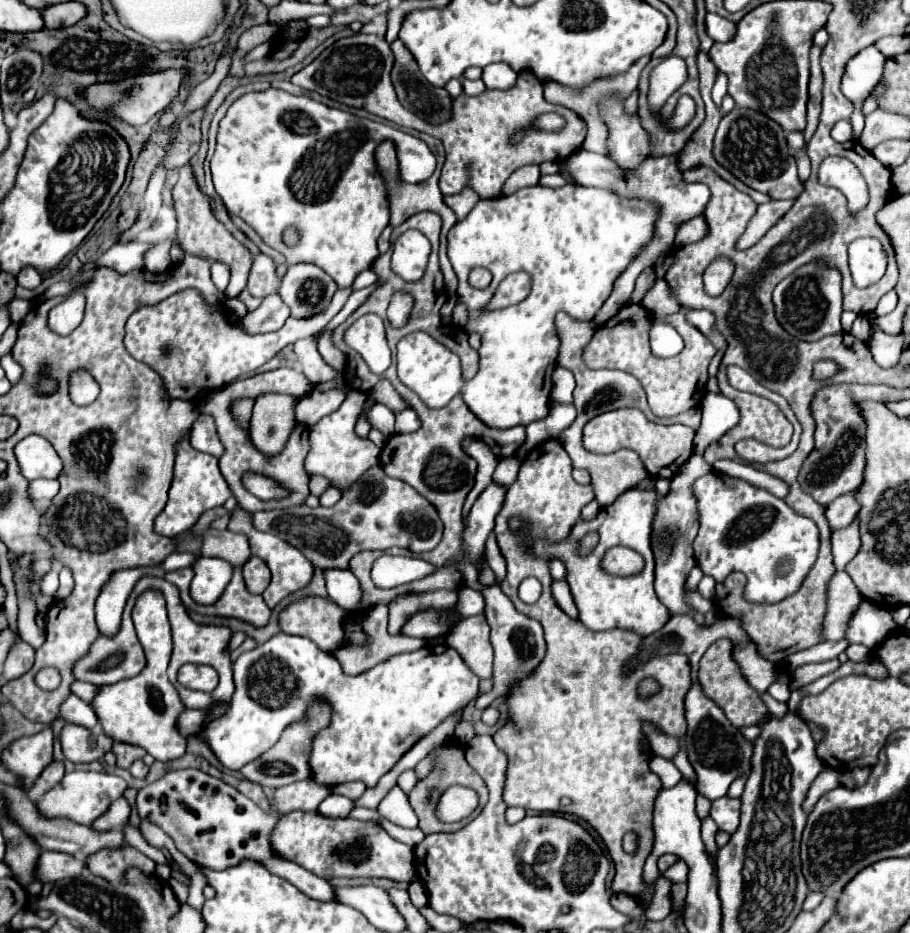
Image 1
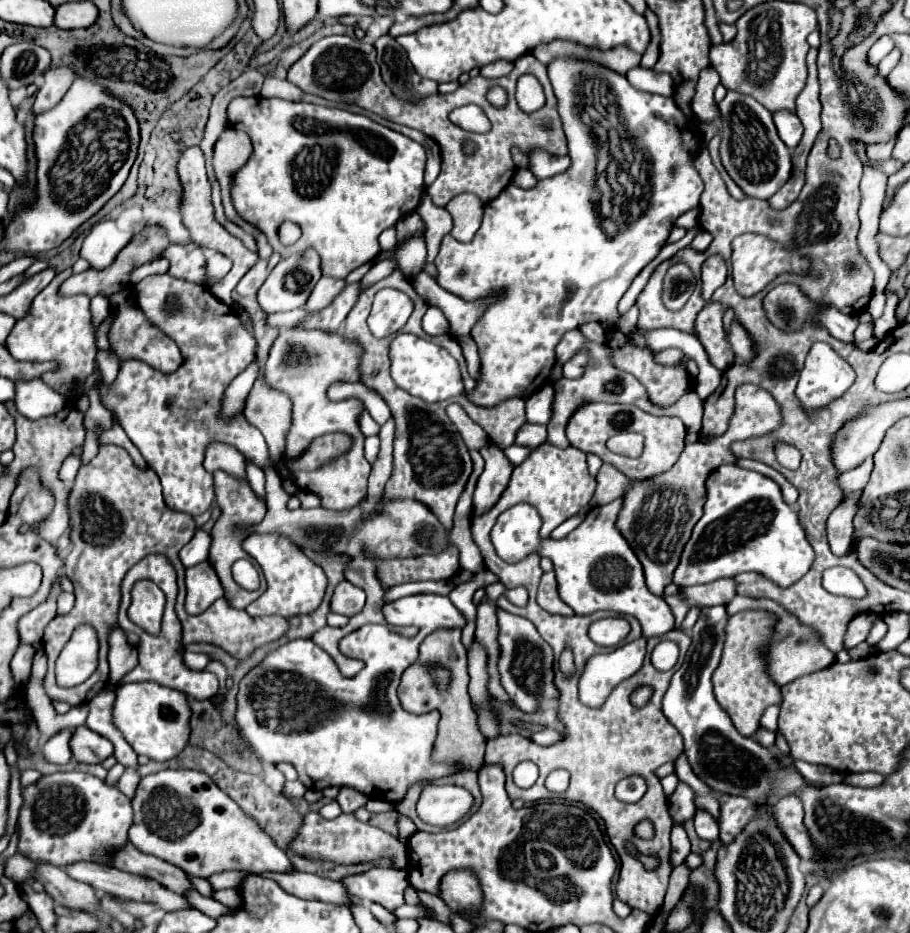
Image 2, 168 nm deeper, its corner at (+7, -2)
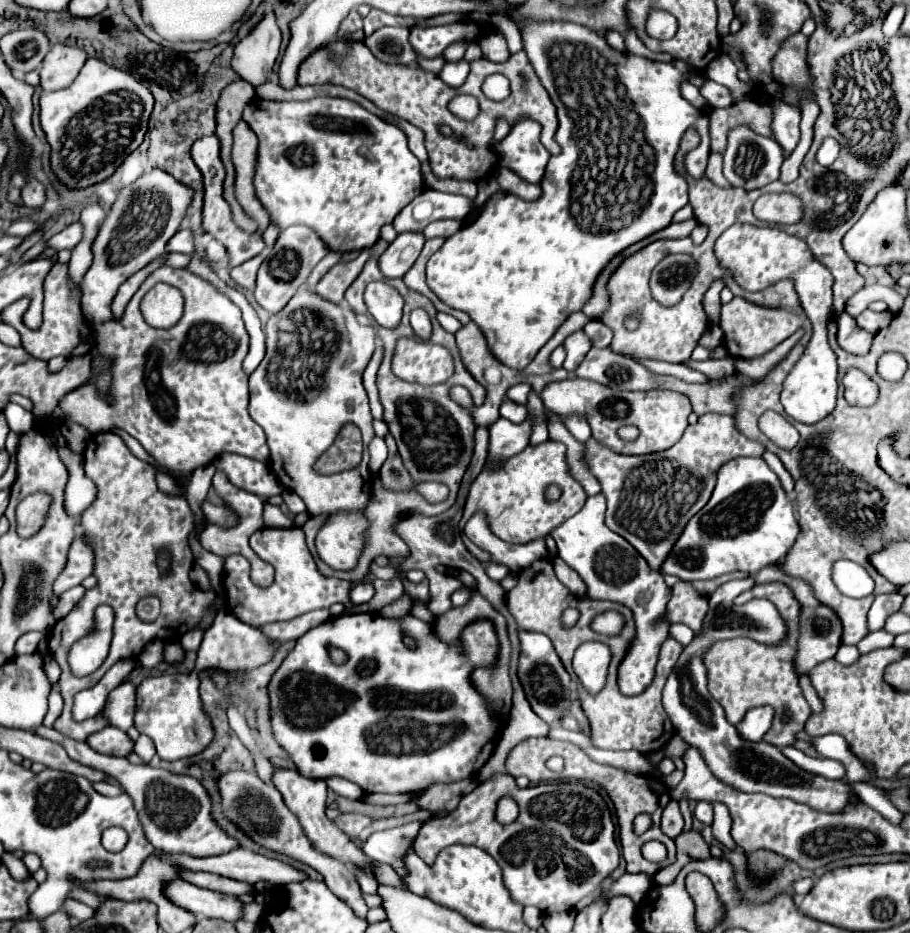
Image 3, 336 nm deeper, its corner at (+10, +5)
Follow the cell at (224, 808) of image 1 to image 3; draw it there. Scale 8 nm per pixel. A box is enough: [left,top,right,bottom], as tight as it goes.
[36,725,240,857]

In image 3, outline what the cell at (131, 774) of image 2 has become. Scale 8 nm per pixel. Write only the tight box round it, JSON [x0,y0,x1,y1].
[134,735,156,763]

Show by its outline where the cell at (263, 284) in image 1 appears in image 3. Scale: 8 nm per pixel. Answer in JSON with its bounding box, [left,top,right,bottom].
[230,255,262,289]

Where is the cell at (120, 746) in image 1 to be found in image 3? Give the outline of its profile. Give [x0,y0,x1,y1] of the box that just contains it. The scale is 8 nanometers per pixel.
[94,781,122,797]

